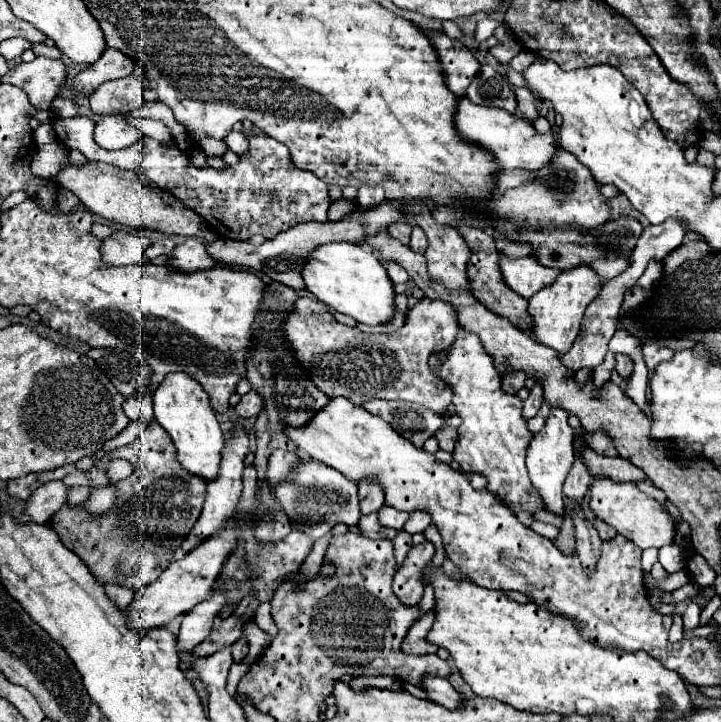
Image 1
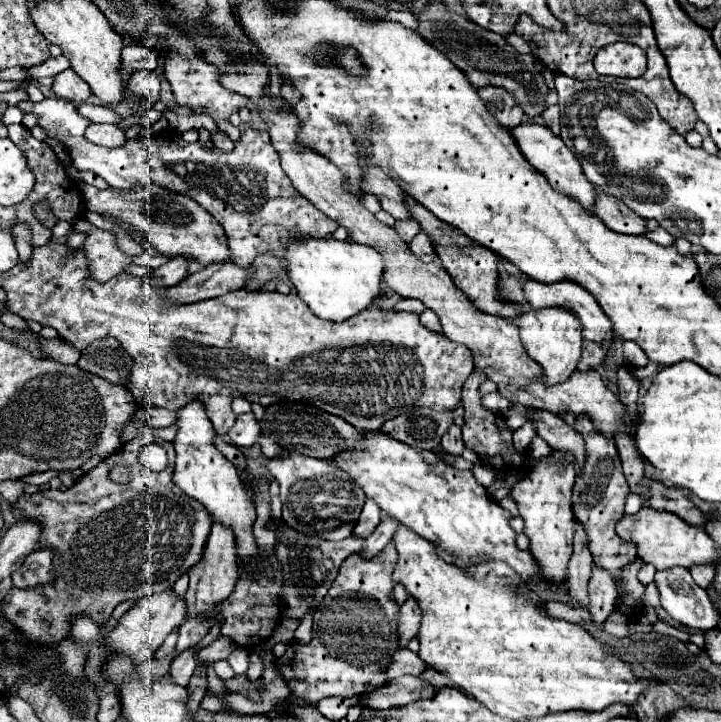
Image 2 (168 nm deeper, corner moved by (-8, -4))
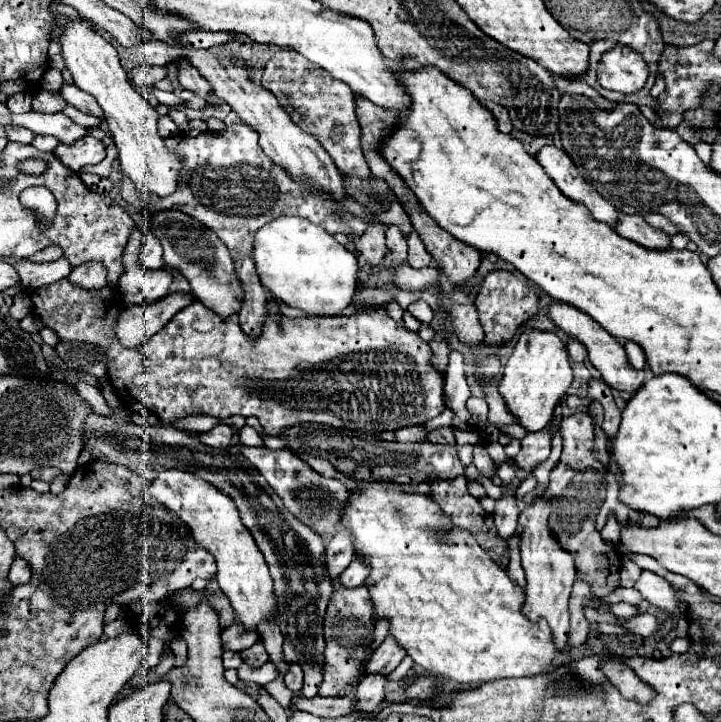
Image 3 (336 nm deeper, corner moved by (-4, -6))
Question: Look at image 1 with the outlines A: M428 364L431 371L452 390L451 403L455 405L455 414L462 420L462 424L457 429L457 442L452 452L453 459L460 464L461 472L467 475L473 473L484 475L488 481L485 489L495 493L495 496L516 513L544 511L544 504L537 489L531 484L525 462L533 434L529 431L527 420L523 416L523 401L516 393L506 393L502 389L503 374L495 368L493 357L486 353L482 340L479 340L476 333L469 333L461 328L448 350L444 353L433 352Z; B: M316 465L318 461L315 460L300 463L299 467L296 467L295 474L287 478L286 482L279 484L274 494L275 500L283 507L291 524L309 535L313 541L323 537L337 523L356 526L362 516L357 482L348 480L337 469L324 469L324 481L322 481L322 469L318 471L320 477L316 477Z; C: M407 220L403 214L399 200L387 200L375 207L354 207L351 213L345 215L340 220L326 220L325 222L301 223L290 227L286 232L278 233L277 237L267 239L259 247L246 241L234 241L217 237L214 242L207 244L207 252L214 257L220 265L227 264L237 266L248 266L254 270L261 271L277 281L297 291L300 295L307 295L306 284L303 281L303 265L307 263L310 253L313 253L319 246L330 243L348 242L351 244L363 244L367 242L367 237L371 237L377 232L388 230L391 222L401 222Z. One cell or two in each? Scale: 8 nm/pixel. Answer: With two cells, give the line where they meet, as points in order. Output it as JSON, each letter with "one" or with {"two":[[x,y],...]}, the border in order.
{"A":"one","B":"one","C":"one"}

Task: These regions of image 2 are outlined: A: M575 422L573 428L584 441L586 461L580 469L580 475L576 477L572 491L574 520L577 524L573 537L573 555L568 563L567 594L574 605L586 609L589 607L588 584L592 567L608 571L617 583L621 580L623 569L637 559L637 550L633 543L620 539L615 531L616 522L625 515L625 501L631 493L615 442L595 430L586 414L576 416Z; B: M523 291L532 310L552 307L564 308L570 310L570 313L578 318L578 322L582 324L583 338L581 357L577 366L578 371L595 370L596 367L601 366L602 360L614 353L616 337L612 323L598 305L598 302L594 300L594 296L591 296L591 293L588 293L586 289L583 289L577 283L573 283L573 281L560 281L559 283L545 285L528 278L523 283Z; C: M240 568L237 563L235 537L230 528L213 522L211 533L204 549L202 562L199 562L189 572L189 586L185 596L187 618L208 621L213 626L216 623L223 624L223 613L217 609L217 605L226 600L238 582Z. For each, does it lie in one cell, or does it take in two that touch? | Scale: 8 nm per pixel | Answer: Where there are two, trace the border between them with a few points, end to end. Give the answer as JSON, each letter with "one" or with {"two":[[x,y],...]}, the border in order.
{"A":{"two":[[577,524],[579,523],[585,532],[587,549],[593,560],[593,565]]},"B":{"two":[[583,340],[586,339],[603,344],[606,348],[607,356]]},"C":"one"}

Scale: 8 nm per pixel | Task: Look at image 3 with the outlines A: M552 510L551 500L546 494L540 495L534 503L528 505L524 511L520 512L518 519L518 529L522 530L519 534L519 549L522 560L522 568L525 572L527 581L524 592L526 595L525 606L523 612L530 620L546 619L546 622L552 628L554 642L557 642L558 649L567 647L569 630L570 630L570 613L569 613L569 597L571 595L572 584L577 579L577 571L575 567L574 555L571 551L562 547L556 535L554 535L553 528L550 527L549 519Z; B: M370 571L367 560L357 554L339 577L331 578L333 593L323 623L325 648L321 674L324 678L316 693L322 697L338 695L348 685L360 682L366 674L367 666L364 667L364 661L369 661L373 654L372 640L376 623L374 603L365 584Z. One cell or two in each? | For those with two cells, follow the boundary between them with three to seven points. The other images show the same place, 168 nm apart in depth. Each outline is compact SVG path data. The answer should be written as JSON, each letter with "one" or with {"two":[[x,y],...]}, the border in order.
{"A":"one","B":{"two":[[339,576],[339,580],[346,586],[364,584]]}}

